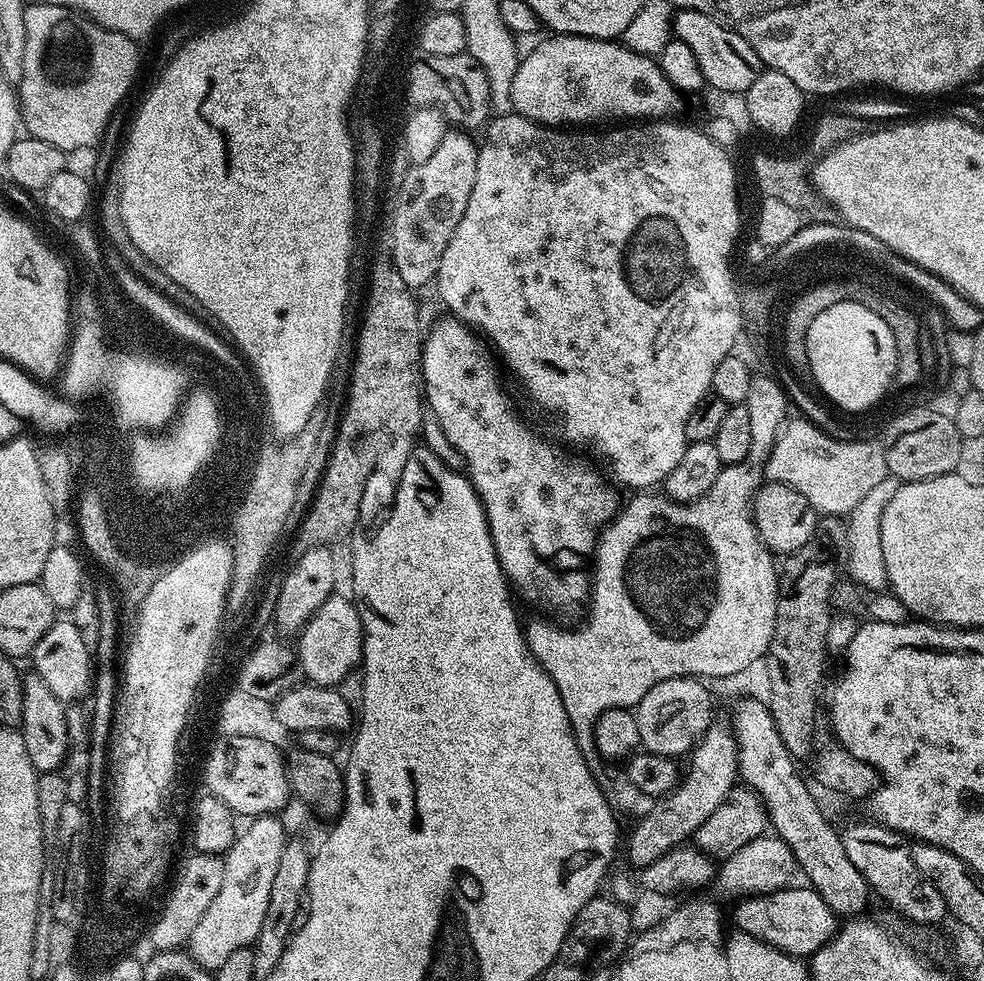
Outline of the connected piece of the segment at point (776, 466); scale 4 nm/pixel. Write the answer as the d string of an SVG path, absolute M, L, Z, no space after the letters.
M805 418L797 419L789 419L781 428L766 465L767 479L798 490L820 516L847 517L878 482L889 479L885 445L857 438L836 440L825 433L823 427L817 427Z

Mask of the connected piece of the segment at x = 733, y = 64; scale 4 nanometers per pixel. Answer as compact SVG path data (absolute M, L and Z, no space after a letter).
M679 9L672 18L672 34L675 39L686 42L687 48L694 53L698 66L702 66L704 82L709 89L745 93L750 86L754 86L761 74L760 59L758 54L754 54L750 42L698 10Z

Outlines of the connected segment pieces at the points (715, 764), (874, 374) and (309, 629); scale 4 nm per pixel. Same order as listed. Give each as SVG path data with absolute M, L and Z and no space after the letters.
M719 722L711 725L687 757L688 773L683 773L679 785L668 795L657 799L650 811L635 821L636 829L629 836L627 833L626 848L628 844L628 860L633 869L650 866L672 848L695 837L698 826L702 826L702 822L706 822L706 818L710 818L710 814L714 814L714 810L733 795L738 780L737 750L729 729L725 725L724 728Z
M848 300L838 302L834 305L832 312L823 312L823 314L818 314L818 318L814 318L814 322L810 324L810 330L806 334L806 354L810 361L810 376L816 379L816 384L837 404L840 408L845 408L848 412L864 412L867 408L872 408L880 399L884 396L884 391L887 388L891 389L893 387L893 376L896 374L896 339L894 334L890 330L890 326L886 326L886 322L874 313L874 311L863 308L858 302Z
M328 596L298 633L298 668L304 671L307 683L317 684L319 688L340 686L355 668L357 671L361 667L364 658L364 627L355 603L344 596Z

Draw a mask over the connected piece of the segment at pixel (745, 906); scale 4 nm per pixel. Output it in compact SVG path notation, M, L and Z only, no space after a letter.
M789 886L778 892L741 899L741 904L736 908L735 927L788 956L811 958L836 935L838 917L834 910L830 910L830 906L826 906L822 894L818 894L815 888L803 887Z

